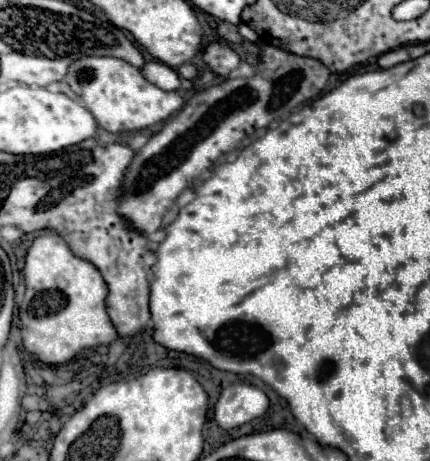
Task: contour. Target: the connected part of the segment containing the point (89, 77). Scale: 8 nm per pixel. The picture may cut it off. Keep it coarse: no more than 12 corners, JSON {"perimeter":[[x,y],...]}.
{"perimeter":[[114,56],[80,58],[64,80],[112,134],[184,106]]}

